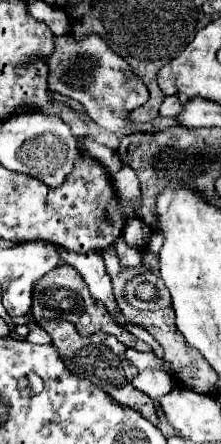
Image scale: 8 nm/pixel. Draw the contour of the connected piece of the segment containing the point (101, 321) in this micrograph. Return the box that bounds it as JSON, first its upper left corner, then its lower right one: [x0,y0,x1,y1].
[31,265,147,351]

